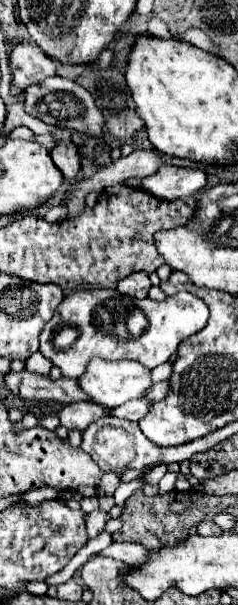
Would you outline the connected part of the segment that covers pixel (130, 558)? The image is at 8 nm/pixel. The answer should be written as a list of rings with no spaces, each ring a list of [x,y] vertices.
[[[112,543],[104,551],[100,551],[98,555],[112,557],[112,559],[118,559],[118,561],[134,567],[136,563],[144,563],[146,561],[148,551],[144,547],[138,547],[136,543]]]

